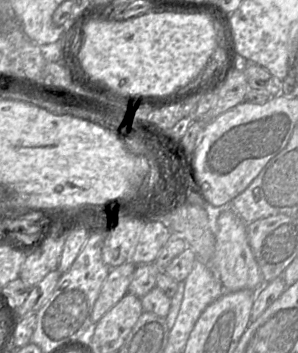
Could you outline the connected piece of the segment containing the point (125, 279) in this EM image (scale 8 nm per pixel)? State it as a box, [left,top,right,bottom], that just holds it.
[91,261,136,324]

